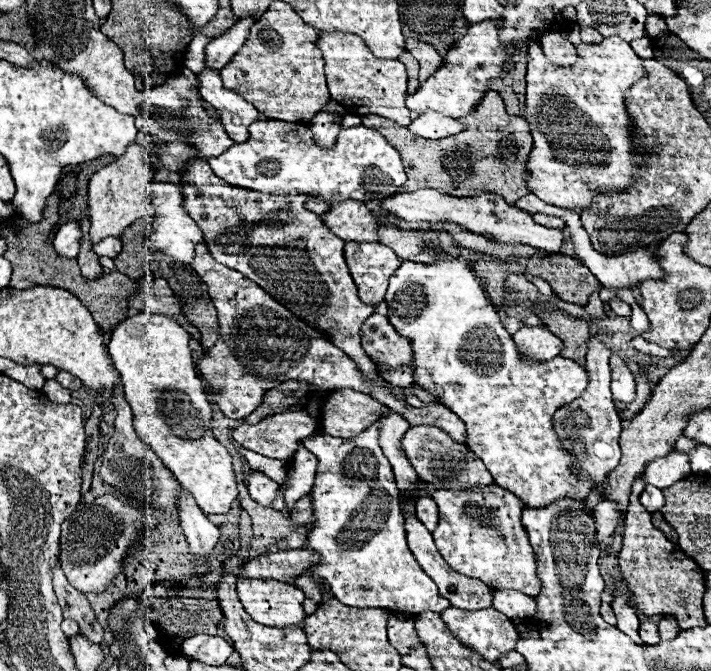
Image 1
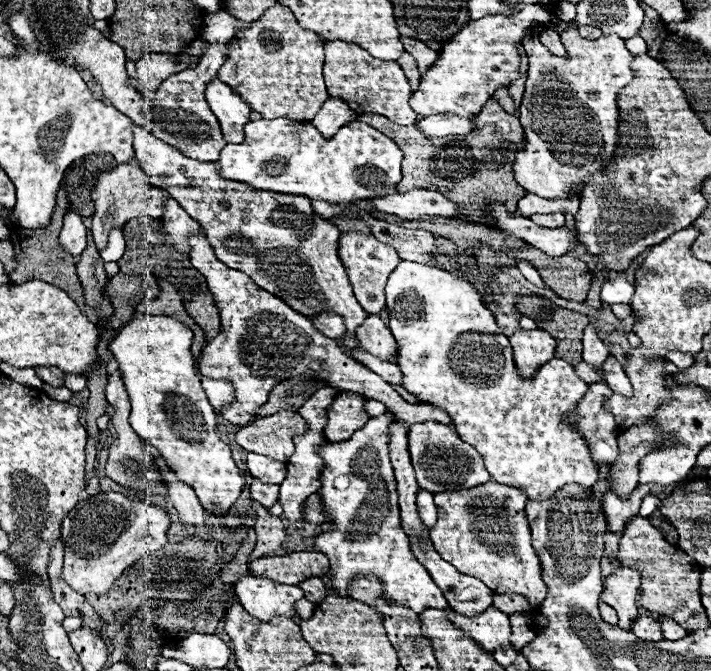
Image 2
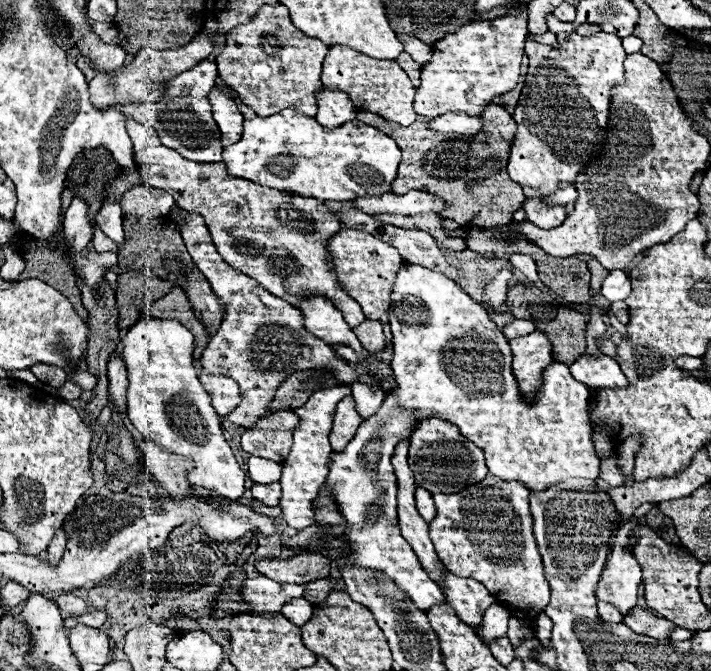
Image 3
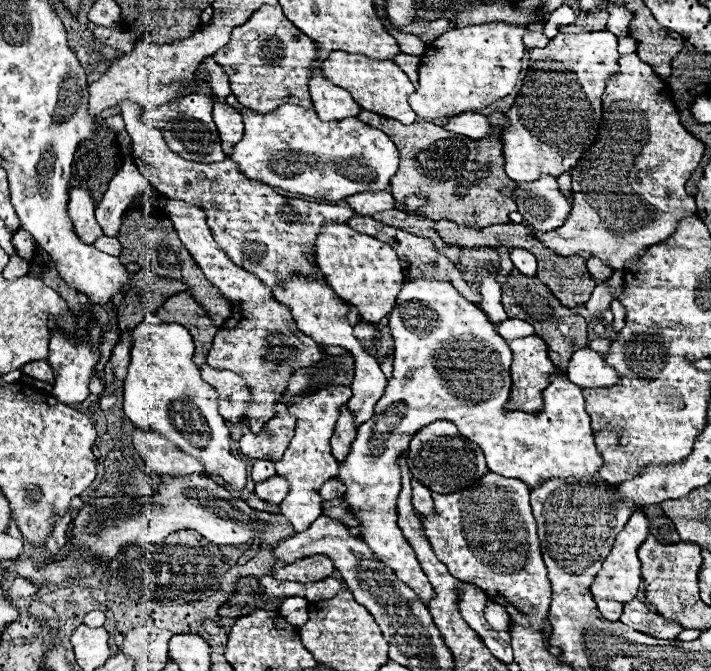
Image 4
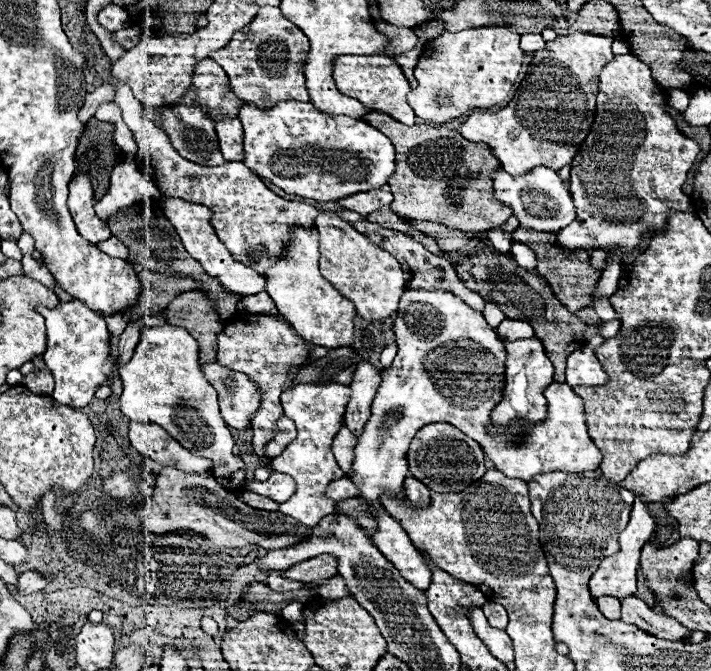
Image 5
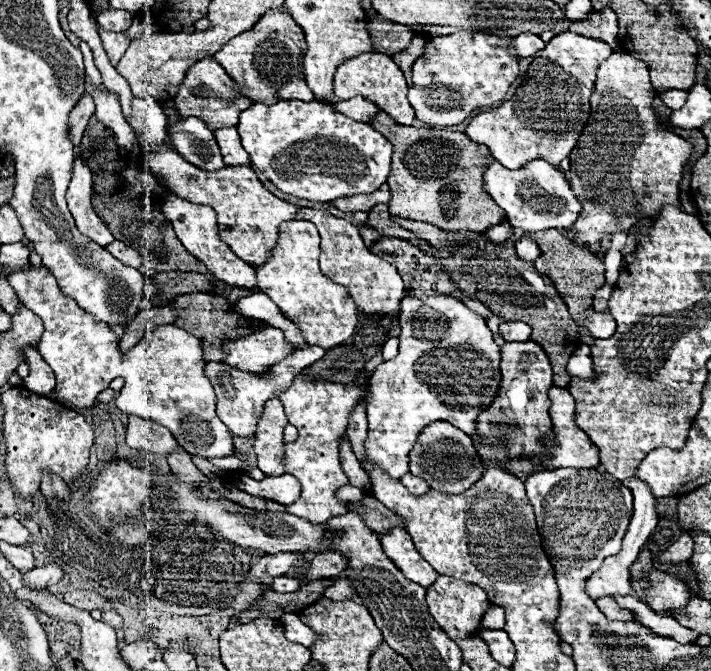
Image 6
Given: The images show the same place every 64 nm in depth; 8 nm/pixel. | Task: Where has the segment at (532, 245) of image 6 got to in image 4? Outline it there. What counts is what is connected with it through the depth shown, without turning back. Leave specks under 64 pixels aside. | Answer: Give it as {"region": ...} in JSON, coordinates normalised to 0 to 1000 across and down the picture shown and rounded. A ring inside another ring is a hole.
{"region":[[[723,370],[717,373],[717,385],[723,390],[723,396],[740,408],[740,411],[751,411],[754,408],[754,385],[748,376],[743,373],[734,373],[734,370]]]}

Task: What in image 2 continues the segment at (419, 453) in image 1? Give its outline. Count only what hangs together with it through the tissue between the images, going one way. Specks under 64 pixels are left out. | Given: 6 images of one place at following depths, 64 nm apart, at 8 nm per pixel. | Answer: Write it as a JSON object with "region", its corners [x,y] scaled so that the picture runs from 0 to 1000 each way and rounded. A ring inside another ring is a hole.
{"region":[[[602,626],[582,632],[574,644],[574,671],[579,680],[579,694],[585,700],[588,724],[602,733],[641,733],[689,715],[672,671],[647,656],[647,650],[622,629]]]}

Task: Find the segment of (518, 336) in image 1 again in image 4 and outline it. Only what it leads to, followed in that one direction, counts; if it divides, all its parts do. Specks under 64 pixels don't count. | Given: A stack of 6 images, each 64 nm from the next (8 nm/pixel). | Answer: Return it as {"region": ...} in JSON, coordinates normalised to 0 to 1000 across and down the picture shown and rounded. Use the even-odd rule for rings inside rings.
{"region":[[[740,501],[740,504],[726,504],[717,510],[720,522],[720,542],[717,542],[717,563],[720,563],[720,587],[717,596],[712,599],[714,611],[734,611],[743,617],[757,617],[765,605],[762,596],[762,581],[774,572],[774,560],[779,554],[779,545],[771,534],[768,513],[759,501]]]}

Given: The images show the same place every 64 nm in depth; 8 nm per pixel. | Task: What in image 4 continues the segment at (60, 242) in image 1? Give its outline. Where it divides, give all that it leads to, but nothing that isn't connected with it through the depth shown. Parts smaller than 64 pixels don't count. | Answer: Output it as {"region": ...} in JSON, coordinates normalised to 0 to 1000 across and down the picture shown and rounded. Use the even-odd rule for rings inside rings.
{"region":[[[121,277],[98,280],[96,319],[101,325],[104,346],[113,352],[113,358],[121,358],[121,364],[132,364],[141,352],[146,352],[141,334],[132,325],[132,301]]]}

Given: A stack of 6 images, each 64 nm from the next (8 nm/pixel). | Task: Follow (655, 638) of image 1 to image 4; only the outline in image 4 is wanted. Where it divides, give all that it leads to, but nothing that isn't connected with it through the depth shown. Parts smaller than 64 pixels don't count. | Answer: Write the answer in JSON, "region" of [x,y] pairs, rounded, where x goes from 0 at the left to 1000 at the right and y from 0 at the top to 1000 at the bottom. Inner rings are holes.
{"region":[[[897,891],[878,900],[878,912],[872,918],[872,927],[878,927],[880,933],[886,933],[892,939],[900,939],[906,945],[914,945],[914,948],[931,951],[931,954],[951,954],[954,945],[962,939],[948,924],[940,924],[928,915],[920,915]]]}

